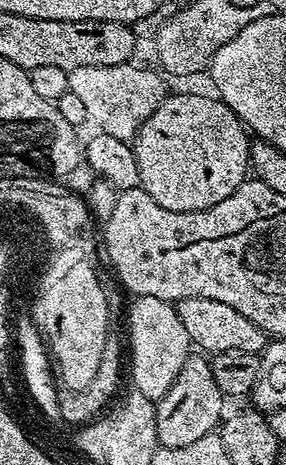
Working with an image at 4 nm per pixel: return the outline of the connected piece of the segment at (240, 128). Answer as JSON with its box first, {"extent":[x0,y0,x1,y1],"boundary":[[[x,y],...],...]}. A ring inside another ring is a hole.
{"extent":[131,92,250,212],"boundary":[[[180,92],[177,96],[165,95],[157,106],[142,122],[131,141],[132,153],[138,162],[140,187],[166,210],[175,212],[197,212],[206,210],[222,198],[230,198],[234,190],[244,183],[250,172],[250,136],[239,118],[215,95],[199,96],[196,92]]]}

